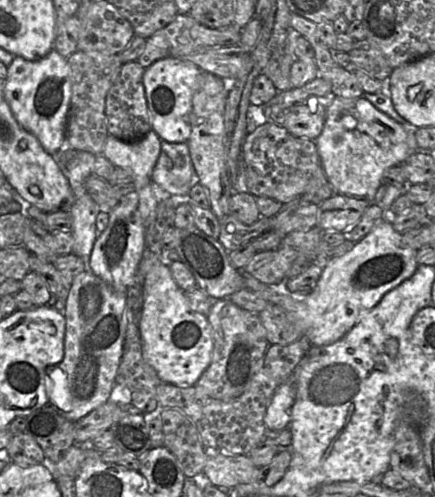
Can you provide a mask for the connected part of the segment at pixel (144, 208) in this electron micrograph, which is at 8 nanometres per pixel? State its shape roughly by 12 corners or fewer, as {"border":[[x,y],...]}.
{"border":[[152,130],[134,142],[112,135],[103,155],[133,176],[146,228],[156,217],[152,172],[161,139]]}

